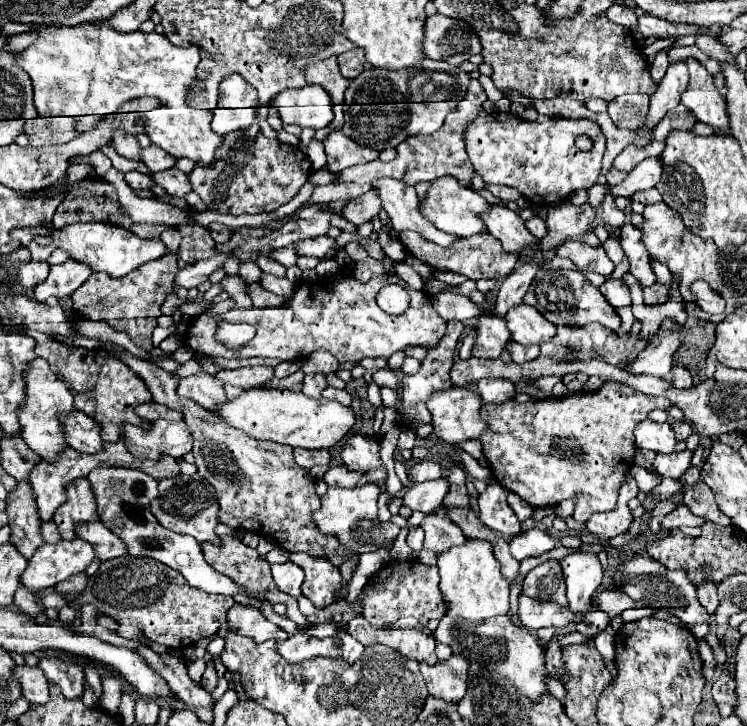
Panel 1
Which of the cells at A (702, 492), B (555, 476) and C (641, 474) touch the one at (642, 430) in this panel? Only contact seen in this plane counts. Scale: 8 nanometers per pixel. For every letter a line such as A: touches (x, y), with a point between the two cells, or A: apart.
A: apart
B: touches (634, 433)
C: apart

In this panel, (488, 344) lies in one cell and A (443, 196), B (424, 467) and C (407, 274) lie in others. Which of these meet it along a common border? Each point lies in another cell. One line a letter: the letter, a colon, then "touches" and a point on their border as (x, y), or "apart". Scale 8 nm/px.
A: apart
B: apart
C: apart

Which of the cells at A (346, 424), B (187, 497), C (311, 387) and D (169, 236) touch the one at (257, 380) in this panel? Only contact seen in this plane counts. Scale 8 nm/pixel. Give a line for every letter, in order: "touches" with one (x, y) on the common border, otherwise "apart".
A: touches (253, 388)
B: apart
C: apart
D: apart

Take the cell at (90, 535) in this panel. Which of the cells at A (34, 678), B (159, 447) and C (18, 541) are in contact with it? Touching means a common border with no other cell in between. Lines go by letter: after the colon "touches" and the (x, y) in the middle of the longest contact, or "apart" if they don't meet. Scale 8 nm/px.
A: apart
B: apart
C: apart

